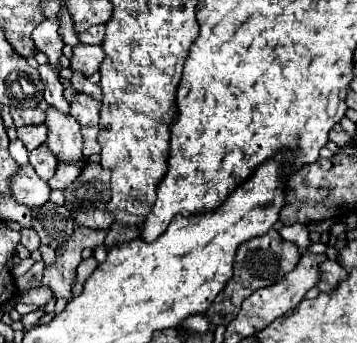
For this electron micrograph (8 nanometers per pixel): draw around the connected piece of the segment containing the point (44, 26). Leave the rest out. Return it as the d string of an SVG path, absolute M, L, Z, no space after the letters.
M43 19L31 33L31 39L35 41L35 47L47 55L51 65L56 67L58 72L62 70L59 59L62 56L63 41L57 33L59 21L57 19Z

